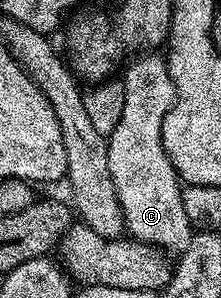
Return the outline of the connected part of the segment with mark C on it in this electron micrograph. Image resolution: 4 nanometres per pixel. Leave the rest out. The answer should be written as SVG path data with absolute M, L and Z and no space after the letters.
M143 52L131 63L126 63L127 71L121 75L125 88L125 108L121 111L121 124L113 128L107 138L107 155L109 156L109 176L113 180L113 188L117 192L117 200L121 204L123 225L126 233L134 241L145 242L148 246L157 246L164 252L181 252L189 248L189 240L193 233L192 224L185 214L181 179L161 140L161 128L165 116L171 111L175 102L175 85L169 76L167 59L159 52Z

